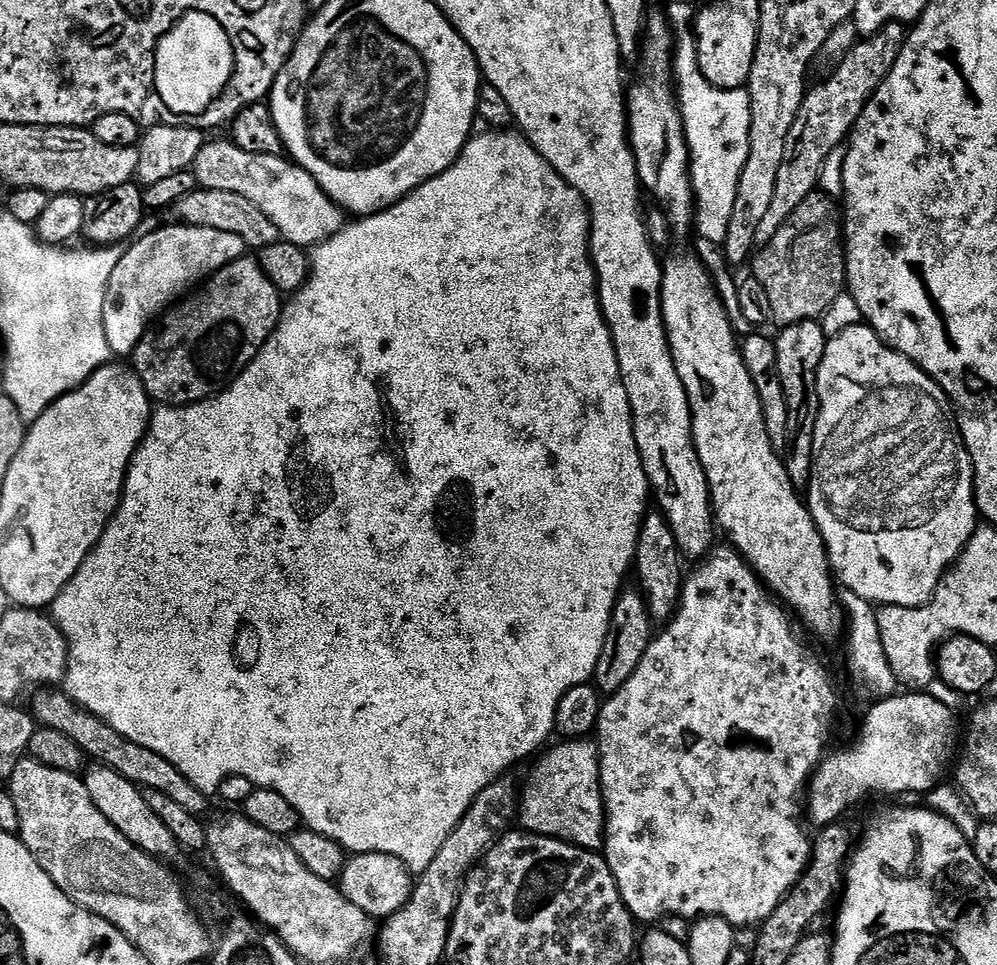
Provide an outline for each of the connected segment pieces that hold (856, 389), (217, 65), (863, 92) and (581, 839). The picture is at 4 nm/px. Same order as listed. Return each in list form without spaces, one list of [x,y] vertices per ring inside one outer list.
[[[859,323],[842,329],[837,336],[833,335],[829,339],[822,362],[818,366],[816,375],[818,411],[816,423],[812,425],[812,476],[808,479],[806,489],[806,507],[824,539],[824,547],[828,550],[828,563],[835,579],[839,583],[841,580],[847,591],[854,593],[858,598],[869,600],[874,606],[920,608],[932,599],[940,584],[941,576],[952,567],[978,527],[974,480],[971,475],[964,476],[966,456],[962,451],[962,441],[954,427],[949,405],[941,395],[940,387],[913,360],[907,360],[901,352],[895,352],[888,347],[867,323]]]
[[[188,17],[172,36],[160,40],[160,60],[156,60],[156,84],[160,84],[160,92],[164,92],[164,100],[176,108],[176,112],[200,112],[226,81],[225,63],[232,63],[232,51],[225,32],[220,32],[219,25],[212,20],[201,17]]]
[[[894,23],[887,24],[881,32],[875,36],[861,39],[852,45],[847,52],[843,53],[840,65],[836,68],[836,73],[829,80],[824,80],[821,84],[816,84],[807,89],[804,93],[804,101],[794,118],[794,126],[790,126],[790,134],[786,138],[786,150],[782,154],[782,166],[778,166],[778,182],[774,182],[774,202],[770,202],[767,223],[772,226],[779,226],[787,220],[788,215],[811,194],[817,191],[820,180],[820,171],[824,168],[824,163],[828,160],[828,155],[836,147],[843,145],[849,139],[850,133],[856,126],[856,120],[862,114],[862,110],[868,105],[868,99],[873,92],[879,88],[886,77],[888,71],[894,66],[898,58],[900,49],[904,47],[906,39],[905,25]]]
[[[572,738],[560,742],[557,748],[551,748],[535,761],[537,764],[533,766],[524,788],[522,784],[518,796],[518,820],[525,824],[521,825],[529,833],[537,836],[552,836],[577,848],[603,849],[604,793],[600,790],[597,745],[588,738]]]

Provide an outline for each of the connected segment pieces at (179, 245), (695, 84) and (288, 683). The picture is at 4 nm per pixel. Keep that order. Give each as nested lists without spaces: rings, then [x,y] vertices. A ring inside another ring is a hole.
[[[172,222],[169,228],[160,228],[149,236],[143,236],[131,245],[133,248],[129,252],[121,255],[118,266],[114,266],[114,274],[110,274],[106,290],[106,342],[117,357],[131,357],[157,317],[169,311],[181,298],[187,297],[209,276],[230,262],[241,259],[246,252],[238,234],[226,234],[226,230],[210,230],[179,222]]]
[[[674,2],[666,11],[666,18],[675,34],[673,51],[674,91],[680,121],[684,126],[684,138],[688,143],[688,162],[694,197],[694,228],[710,243],[719,245],[722,240],[722,218],[732,213],[731,204],[736,197],[736,185],[724,167],[732,164],[743,166],[748,157],[748,127],[752,121],[752,99],[744,88],[715,88],[700,70],[697,62],[694,33],[695,7],[686,2]],[[736,148],[736,156],[732,153]],[[712,160],[716,164],[712,164]]]
[[[484,130],[484,131],[486,131],[486,132],[484,132],[484,133],[482,133],[482,134],[481,134],[481,136],[479,136],[479,134],[476,134],[476,135],[473,135],[473,136],[472,136],[472,137],[471,137],[471,139],[469,139],[469,141],[468,141],[468,143],[467,143],[467,144],[465,144],[465,146],[464,146],[464,148],[463,148],[463,149],[462,149],[462,150],[461,150],[461,152],[460,152],[460,156],[459,156],[459,157],[458,157],[458,158],[457,158],[457,159],[456,159],[456,161],[454,161],[454,163],[452,163],[452,166],[451,166],[451,168],[447,168],[447,169],[446,169],[446,170],[445,170],[445,171],[444,171],[444,172],[443,172],[443,173],[442,173],[442,174],[438,174],[438,175],[437,175],[437,176],[436,176],[436,177],[435,177],[435,178],[434,178],[434,179],[432,179],[432,180],[431,180],[431,181],[430,181],[430,182],[426,182],[426,183],[425,183],[425,184],[424,184],[424,185],[422,185],[422,187],[420,187],[420,188],[415,188],[415,189],[414,189],[414,191],[412,191],[412,192],[411,192],[411,193],[410,193],[410,194],[409,194],[409,195],[408,195],[408,196],[406,196],[406,197],[404,197],[404,199],[402,199],[402,200],[399,200],[399,201],[398,201],[398,202],[397,202],[397,204],[393,204],[393,205],[392,205],[392,207],[391,207],[391,208],[388,208],[388,209],[387,209],[387,210],[386,210],[386,211],[385,211],[385,212],[375,212],[375,213],[374,213],[374,214],[373,214],[373,215],[372,215],[372,216],[365,216],[365,217],[363,217],[363,218],[360,218],[360,219],[357,219],[357,220],[356,220],[356,221],[355,221],[355,222],[352,222],[352,223],[356,223],[356,224],[352,224],[352,223],[349,223],[349,224],[348,224],[348,225],[347,225],[347,226],[345,226],[345,227],[343,227],[343,228],[341,228],[341,229],[340,229],[340,231],[338,231],[338,232],[335,232],[335,234],[334,234],[334,235],[333,235],[333,236],[330,236],[330,237],[328,237],[328,239],[326,239],[326,240],[324,240],[324,241],[323,241],[323,242],[322,242],[322,243],[320,243],[320,244],[317,244],[317,245],[315,245],[315,247],[313,247],[313,248],[312,248],[312,249],[311,249],[311,252],[310,252],[310,259],[311,259],[311,261],[312,261],[312,273],[311,273],[311,274],[310,274],[310,275],[308,275],[308,281],[307,281],[307,282],[306,282],[306,283],[305,283],[305,284],[304,284],[304,287],[303,287],[303,288],[301,288],[301,289],[300,289],[300,291],[299,291],[299,292],[297,292],[297,293],[295,293],[295,295],[293,295],[293,296],[292,296],[292,297],[291,297],[291,299],[289,299],[289,300],[292,300],[292,301],[290,301],[290,302],[289,302],[289,304],[288,304],[288,301],[287,301],[287,303],[285,303],[285,304],[284,304],[284,305],[283,305],[283,308],[282,308],[282,311],[281,311],[281,314],[280,314],[280,325],[279,325],[279,326],[278,326],[278,327],[276,327],[276,331],[275,331],[275,332],[273,332],[273,334],[272,334],[272,337],[271,337],[271,338],[269,338],[269,340],[267,340],[267,341],[266,341],[266,343],[264,343],[264,349],[262,349],[262,350],[261,350],[261,352],[260,352],[260,353],[259,353],[259,354],[257,354],[257,356],[255,356],[255,357],[254,357],[254,359],[252,359],[252,361],[251,361],[251,362],[249,362],[249,363],[248,363],[248,364],[247,364],[247,366],[245,366],[245,368],[244,368],[244,372],[243,372],[243,374],[242,374],[242,375],[240,375],[240,376],[237,376],[237,377],[236,377],[236,379],[235,379],[235,380],[233,380],[233,381],[232,381],[232,383],[231,383],[231,384],[229,384],[229,385],[228,385],[228,387],[227,387],[227,388],[225,388],[225,389],[224,389],[224,391],[223,391],[223,392],[221,392],[221,393],[219,393],[219,394],[217,394],[217,395],[215,395],[215,396],[212,396],[212,397],[210,397],[210,399],[209,399],[209,400],[203,400],[203,401],[202,401],[202,402],[198,402],[198,403],[197,403],[197,404],[185,404],[185,405],[183,405],[183,406],[160,406],[160,407],[157,407],[157,408],[156,408],[156,409],[155,409],[155,411],[153,411],[153,413],[152,413],[152,423],[151,423],[151,424],[149,424],[149,425],[148,425],[148,432],[147,432],[147,433],[146,433],[146,435],[145,435],[145,436],[144,436],[144,439],[143,439],[143,440],[141,440],[141,442],[140,442],[140,447],[139,447],[139,448],[137,448],[137,450],[136,450],[136,453],[135,453],[135,454],[134,454],[134,455],[132,455],[132,461],[130,461],[130,462],[129,462],[129,463],[128,463],[128,473],[127,473],[127,474],[126,474],[126,478],[125,478],[125,479],[124,479],[124,495],[123,495],[123,496],[121,496],[121,497],[120,497],[120,507],[119,507],[119,508],[117,508],[117,509],[116,509],[116,512],[115,512],[115,513],[114,513],[114,515],[113,515],[113,516],[112,516],[112,519],[111,519],[111,520],[109,520],[109,521],[108,521],[108,524],[107,524],[107,526],[106,526],[106,527],[104,527],[104,533],[103,533],[103,534],[101,534],[101,535],[100,535],[100,541],[98,541],[98,542],[97,542],[97,543],[96,543],[96,546],[95,546],[95,548],[93,548],[93,549],[92,549],[92,552],[91,552],[91,554],[90,554],[90,555],[88,555],[88,557],[87,557],[87,558],[85,558],[85,559],[84,559],[84,561],[83,561],[83,562],[82,562],[82,566],[81,566],[81,567],[80,567],[80,569],[79,569],[79,570],[77,570],[77,571],[76,571],[76,573],[75,573],[75,574],[74,574],[74,578],[73,578],[73,579],[72,579],[72,581],[71,581],[71,582],[69,582],[69,583],[68,583],[68,584],[67,584],[67,586],[66,586],[66,587],[65,587],[65,588],[64,588],[64,589],[63,589],[63,590],[62,590],[62,591],[61,591],[61,592],[60,592],[60,593],[59,593],[59,594],[58,594],[58,598],[57,598],[57,599],[56,599],[56,600],[55,600],[55,601],[54,601],[54,603],[52,603],[52,604],[51,604],[51,605],[50,605],[50,615],[51,615],[51,617],[52,617],[52,619],[53,619],[53,620],[55,620],[55,622],[56,622],[56,625],[58,625],[58,626],[59,626],[59,628],[60,628],[60,633],[62,633],[62,635],[63,635],[63,636],[64,636],[64,637],[66,637],[66,639],[67,639],[67,640],[68,640],[68,670],[67,670],[67,673],[66,673],[66,675],[65,675],[65,677],[64,677],[64,679],[63,679],[63,681],[62,681],[62,684],[63,684],[63,687],[64,687],[64,688],[65,688],[65,689],[66,689],[66,692],[67,692],[67,695],[69,695],[69,696],[71,696],[71,697],[72,697],[72,701],[73,701],[73,702],[74,702],[74,703],[76,703],[76,704],[79,704],[79,705],[80,705],[80,707],[81,707],[81,708],[84,708],[84,709],[85,709],[85,710],[86,710],[86,711],[88,711],[88,712],[89,712],[89,713],[90,713],[90,714],[92,714],[92,715],[94,715],[94,716],[96,716],[96,717],[97,717],[97,718],[98,718],[98,719],[100,719],[100,720],[101,720],[101,721],[102,721],[102,722],[104,722],[104,723],[106,723],[106,724],[109,724],[109,725],[110,725],[110,726],[111,726],[111,727],[112,727],[112,728],[113,728],[113,729],[114,729],[114,730],[116,730],[116,731],[117,731],[117,732],[118,732],[118,734],[120,734],[120,735],[121,735],[121,736],[122,736],[122,738],[126,738],[126,739],[127,739],[127,740],[129,740],[129,741],[130,741],[130,742],[136,742],[136,743],[137,743],[137,744],[138,744],[138,746],[144,746],[144,747],[145,747],[145,748],[146,748],[146,750],[152,750],[152,751],[153,751],[153,752],[154,752],[154,754],[158,754],[158,755],[159,755],[159,756],[161,756],[161,757],[162,757],[162,758],[164,758],[164,759],[165,759],[165,760],[166,760],[166,762],[168,762],[168,763],[169,763],[169,764],[170,764],[170,766],[174,766],[174,767],[175,767],[175,768],[179,768],[179,769],[180,769],[180,771],[181,771],[181,772],[183,772],[183,773],[185,773],[185,774],[186,774],[186,775],[187,775],[187,777],[188,777],[188,779],[189,779],[189,780],[191,780],[191,781],[193,781],[193,782],[194,782],[194,783],[195,783],[195,785],[196,785],[196,788],[197,788],[197,790],[199,790],[199,792],[202,792],[202,793],[205,793],[205,794],[212,794],[212,793],[215,793],[215,792],[216,792],[216,791],[217,791],[217,789],[219,789],[219,787],[220,787],[220,781],[221,781],[221,780],[224,780],[224,779],[226,779],[226,778],[227,778],[227,777],[228,777],[228,776],[241,776],[241,777],[242,777],[242,778],[246,778],[246,779],[249,779],[249,780],[250,780],[250,782],[251,782],[251,783],[252,783],[252,784],[253,784],[253,786],[255,786],[255,787],[256,787],[256,788],[269,788],[269,789],[270,789],[270,790],[274,790],[274,794],[278,794],[278,795],[279,795],[279,796],[280,796],[280,797],[281,797],[281,798],[282,798],[282,799],[284,799],[284,800],[285,800],[285,801],[286,801],[286,802],[287,802],[287,803],[288,803],[288,804],[289,804],[289,806],[291,806],[291,807],[292,807],[292,811],[293,811],[293,813],[295,813],[295,815],[296,815],[296,816],[297,816],[297,817],[298,817],[298,820],[299,820],[299,823],[300,823],[300,824],[301,824],[301,825],[303,825],[303,827],[304,827],[304,828],[305,828],[305,829],[307,829],[307,831],[310,831],[310,832],[317,832],[317,833],[318,833],[318,834],[322,834],[322,835],[323,835],[323,836],[325,836],[325,837],[326,837],[326,838],[330,838],[330,839],[331,839],[331,840],[332,840],[332,841],[333,841],[333,842],[335,842],[335,844],[339,844],[339,845],[340,845],[340,847],[341,847],[341,848],[343,848],[343,849],[344,849],[344,851],[345,851],[345,853],[348,853],[348,854],[355,854],[355,853],[357,853],[357,852],[377,852],[377,853],[378,853],[378,854],[390,854],[390,855],[391,855],[391,856],[396,856],[396,857],[398,857],[398,859],[399,859],[399,860],[402,860],[402,861],[405,861],[405,862],[413,862],[413,861],[412,861],[412,860],[421,860],[421,862],[424,862],[424,861],[427,861],[427,860],[428,860],[428,859],[429,859],[429,858],[431,858],[431,857],[433,857],[433,856],[435,856],[435,855],[436,855],[436,851],[438,851],[438,850],[439,850],[439,848],[440,848],[440,847],[441,847],[441,846],[442,846],[442,845],[443,845],[443,844],[444,844],[444,843],[445,843],[445,842],[446,842],[446,838],[447,838],[447,837],[448,837],[448,834],[449,834],[449,832],[451,832],[451,831],[452,831],[452,829],[453,829],[453,828],[456,828],[456,827],[458,827],[458,826],[459,826],[459,824],[460,824],[460,819],[462,819],[462,817],[463,817],[463,816],[464,816],[464,815],[466,815],[466,814],[467,814],[467,812],[468,812],[468,811],[469,811],[469,810],[470,810],[470,806],[471,806],[471,805],[472,805],[472,803],[474,803],[474,802],[475,802],[475,800],[476,800],[476,799],[477,799],[477,798],[478,798],[478,794],[482,794],[482,790],[486,790],[486,786],[490,786],[490,785],[491,785],[491,784],[493,784],[493,782],[495,782],[495,780],[498,780],[498,779],[501,779],[501,777],[503,777],[503,776],[504,776],[504,775],[505,775],[505,773],[507,773],[507,772],[504,772],[504,771],[506,771],[506,770],[507,770],[507,768],[512,768],[512,767],[514,767],[514,766],[515,766],[515,764],[516,764],[516,763],[518,763],[518,762],[519,762],[519,760],[524,760],[524,759],[526,759],[526,758],[527,758],[527,756],[532,756],[532,755],[533,755],[533,756],[532,756],[532,757],[535,757],[535,756],[536,756],[536,755],[537,755],[537,753],[539,753],[539,752],[540,752],[540,751],[541,751],[541,749],[543,749],[543,748],[544,748],[544,747],[545,747],[545,745],[547,745],[547,744],[548,744],[548,743],[549,743],[549,741],[548,741],[548,742],[547,742],[547,740],[548,740],[548,732],[549,732],[549,736],[550,736],[550,733],[551,733],[551,732],[552,732],[552,731],[553,731],[553,729],[555,729],[555,726],[556,726],[556,707],[557,707],[557,706],[558,706],[558,702],[559,702],[559,701],[560,701],[560,699],[561,699],[561,698],[562,698],[562,694],[566,694],[566,690],[570,690],[570,689],[571,689],[571,688],[573,688],[573,687],[574,687],[574,686],[578,686],[578,685],[579,685],[579,684],[586,684],[586,683],[589,683],[589,681],[591,681],[591,680],[592,680],[592,679],[593,679],[593,676],[594,676],[594,674],[595,674],[595,667],[596,667],[596,666],[598,666],[598,660],[599,660],[599,655],[600,655],[600,654],[602,654],[602,648],[603,648],[603,642],[604,642],[604,639],[605,639],[605,638],[606,638],[606,636],[607,636],[607,630],[608,630],[608,624],[609,624],[609,623],[610,623],[610,622],[611,622],[611,614],[612,614],[612,611],[613,611],[613,610],[614,610],[614,608],[615,608],[615,604],[616,604],[616,601],[617,601],[617,597],[618,597],[618,593],[619,593],[619,592],[620,592],[620,591],[621,591],[621,588],[622,588],[622,586],[620,586],[620,583],[622,583],[622,582],[623,582],[623,580],[624,580],[624,575],[626,575],[626,574],[627,574],[627,572],[628,572],[628,575],[629,575],[629,572],[630,572],[630,569],[631,569],[631,568],[632,568],[632,567],[633,567],[633,564],[634,564],[634,561],[635,561],[635,559],[636,559],[636,539],[637,539],[637,537],[639,537],[639,536],[640,536],[640,526],[641,526],[641,523],[642,523],[642,521],[643,521],[643,519],[644,519],[644,517],[645,517],[645,515],[646,515],[646,509],[647,509],[647,508],[648,508],[648,507],[649,507],[649,505],[648,505],[648,506],[647,506],[647,504],[650,504],[650,485],[649,485],[649,482],[648,482],[648,475],[647,475],[647,474],[646,474],[646,470],[645,470],[645,469],[644,469],[644,463],[643,463],[643,462],[641,462],[641,461],[640,461],[640,452],[639,452],[639,450],[638,450],[638,449],[637,449],[637,448],[636,448],[636,439],[635,439],[635,438],[634,438],[634,430],[633,430],[633,429],[632,429],[632,411],[631,411],[631,410],[630,410],[630,406],[629,406],[629,405],[628,405],[628,395],[627,395],[627,394],[626,394],[626,392],[625,392],[625,390],[624,390],[624,383],[623,383],[623,382],[622,382],[622,378],[621,378],[621,377],[620,377],[620,367],[619,367],[619,366],[618,366],[618,358],[617,358],[617,357],[616,357],[616,351],[615,351],[615,350],[614,350],[614,342],[613,342],[613,341],[612,341],[612,335],[611,335],[611,334],[610,334],[610,330],[609,330],[609,329],[608,329],[608,323],[606,323],[606,321],[604,321],[604,316],[603,316],[603,315],[602,315],[602,314],[601,314],[601,313],[600,313],[600,300],[599,300],[599,297],[598,297],[598,296],[597,296],[597,294],[596,294],[596,269],[595,269],[595,268],[593,268],[593,266],[592,266],[592,261],[591,261],[591,259],[590,259],[590,253],[589,253],[589,251],[588,251],[588,233],[589,233],[589,231],[590,231],[590,217],[589,217],[589,214],[588,214],[588,210],[587,210],[587,207],[586,207],[586,205],[585,205],[585,203],[584,203],[584,201],[583,201],[583,200],[581,200],[581,199],[580,199],[580,196],[579,196],[579,194],[578,194],[578,193],[576,193],[576,192],[575,192],[575,191],[574,191],[574,190],[573,190],[573,189],[572,189],[572,188],[571,188],[571,187],[570,187],[570,185],[568,185],[568,183],[566,183],[566,182],[565,182],[565,181],[564,181],[564,180],[563,180],[563,178],[562,178],[562,177],[560,177],[560,174],[559,174],[559,173],[558,173],[558,172],[556,172],[556,171],[554,171],[554,169],[552,169],[552,168],[549,168],[549,167],[548,167],[548,164],[547,164],[547,163],[546,163],[546,161],[544,161],[544,159],[543,159],[543,158],[542,158],[542,154],[538,154],[538,150],[537,150],[537,149],[536,149],[536,148],[535,148],[535,147],[534,147],[534,146],[533,146],[533,144],[531,144],[531,143],[530,143],[530,141],[529,141],[529,140],[528,140],[528,139],[526,139],[526,138],[525,138],[525,137],[524,137],[524,136],[523,136],[523,135],[521,135],[521,133],[520,133],[520,132],[519,132],[519,131],[516,131],[516,132],[517,132],[517,133],[516,133],[516,132],[506,132],[506,131],[510,131],[510,130]]]

